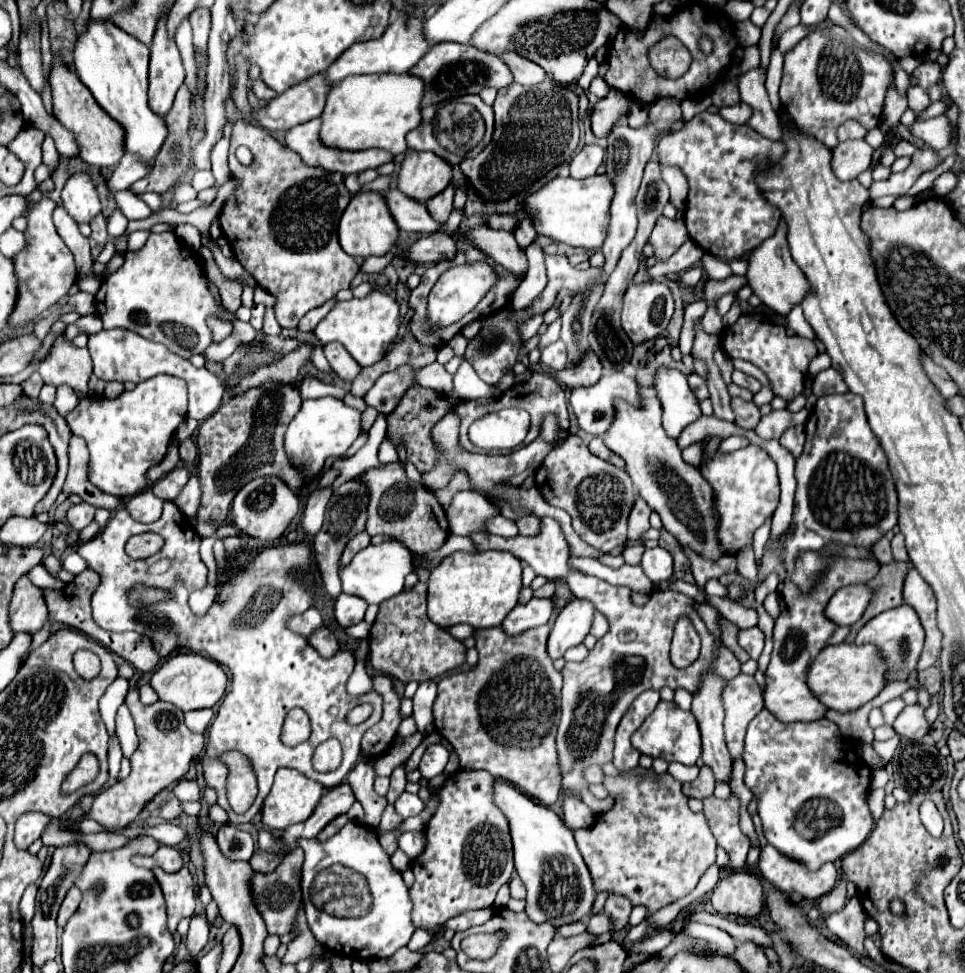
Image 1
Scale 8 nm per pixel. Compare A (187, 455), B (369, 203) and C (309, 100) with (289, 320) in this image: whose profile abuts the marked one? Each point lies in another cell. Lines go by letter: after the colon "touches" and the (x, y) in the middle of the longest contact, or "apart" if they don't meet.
A: apart
B: touches (337, 233)
C: touches (265, 129)

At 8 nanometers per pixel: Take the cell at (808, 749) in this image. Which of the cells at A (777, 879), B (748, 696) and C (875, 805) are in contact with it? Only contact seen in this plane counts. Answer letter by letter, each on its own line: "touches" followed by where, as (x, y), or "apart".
A: touches (798, 860)
B: touches (746, 729)
C: touches (868, 807)

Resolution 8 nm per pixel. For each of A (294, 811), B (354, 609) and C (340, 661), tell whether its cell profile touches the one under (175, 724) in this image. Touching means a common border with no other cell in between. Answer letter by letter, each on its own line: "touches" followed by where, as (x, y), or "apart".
A: apart
B: apart
C: touches (203, 747)

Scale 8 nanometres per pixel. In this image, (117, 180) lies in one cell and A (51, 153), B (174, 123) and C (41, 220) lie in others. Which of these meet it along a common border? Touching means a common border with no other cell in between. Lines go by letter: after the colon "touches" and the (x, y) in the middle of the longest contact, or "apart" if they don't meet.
A: apart
B: touches (142, 177)
C: apart

